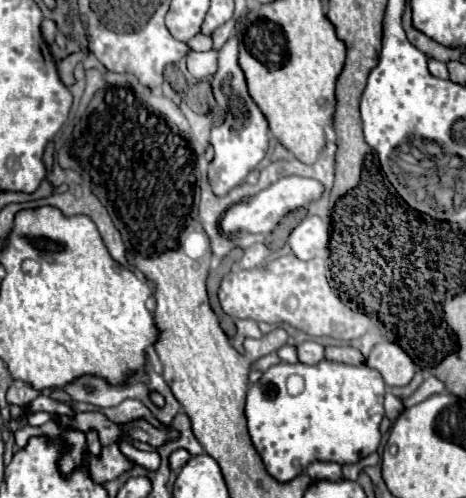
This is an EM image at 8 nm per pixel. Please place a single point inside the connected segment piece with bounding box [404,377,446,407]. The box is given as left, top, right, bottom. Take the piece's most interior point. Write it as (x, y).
(431, 386)

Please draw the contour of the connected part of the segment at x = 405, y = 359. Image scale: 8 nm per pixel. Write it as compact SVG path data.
M392 341L374 345L370 357L366 359L366 365L370 365L372 369L378 369L386 385L390 387L408 385L416 373L416 367L410 355L406 355L406 351Z

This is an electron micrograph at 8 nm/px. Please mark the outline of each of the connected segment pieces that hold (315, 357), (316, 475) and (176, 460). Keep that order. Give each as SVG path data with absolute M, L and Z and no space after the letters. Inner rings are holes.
M306 341L306 343L296 345L296 347L298 347L298 359L306 365L316 365L324 359L324 347L320 343Z
M312 461L308 467L306 467L306 473L312 477L312 479L328 479L328 481L340 481L344 479L342 477L342 467L338 463L332 463L332 461Z
M178 449L178 451L174 451L174 453L170 455L170 459L168 459L168 461L170 461L170 469L176 473L188 459L190 459L190 453L188 453L186 449Z

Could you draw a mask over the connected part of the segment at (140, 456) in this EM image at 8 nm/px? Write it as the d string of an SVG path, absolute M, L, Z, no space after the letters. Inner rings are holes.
M120 439L120 441L118 441L118 447L120 447L120 451L122 451L128 459L136 461L138 465L142 465L142 467L146 467L146 469L156 471L156 469L158 469L158 465L160 465L160 457L158 457L156 453L142 453L142 451L134 449L134 447L132 447L132 443L126 443L124 439Z

